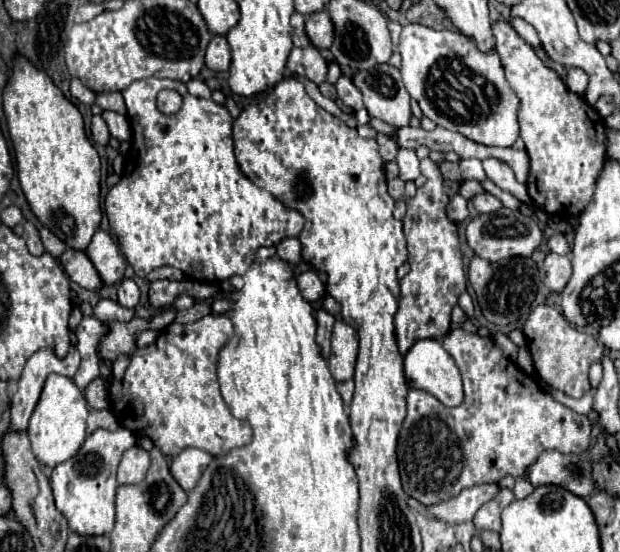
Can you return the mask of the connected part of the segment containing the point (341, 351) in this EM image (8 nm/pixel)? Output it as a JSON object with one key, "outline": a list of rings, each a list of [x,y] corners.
{"outline":[[[338,320],[332,330],[332,352],[328,358],[330,372],[336,382],[344,382],[354,376],[358,346],[356,330],[350,324]]]}

